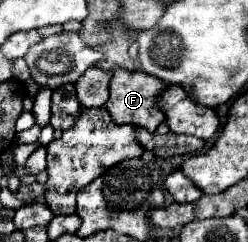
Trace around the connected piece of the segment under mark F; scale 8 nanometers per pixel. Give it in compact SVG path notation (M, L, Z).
M114 69L112 81L110 81L110 99L106 103L106 109L110 115L114 115L114 121L118 123L130 123L136 127L146 127L150 131L156 131L156 127L164 121L164 113L158 109L158 97L164 93L166 83L158 81L158 77L150 77L144 71L124 71Z

